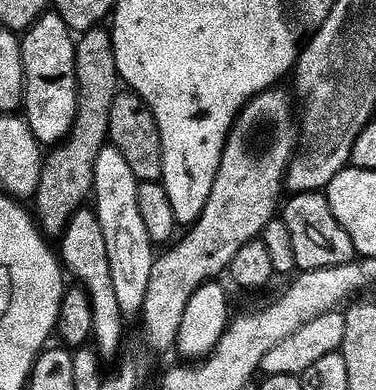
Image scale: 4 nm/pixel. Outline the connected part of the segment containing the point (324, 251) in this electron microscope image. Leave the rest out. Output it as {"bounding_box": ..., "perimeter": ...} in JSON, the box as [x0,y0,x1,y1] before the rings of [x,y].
{"bounding_box":[281,191,356,271],"perimeter":[[[305,191],[292,193],[287,202],[281,206],[283,223],[289,227],[293,239],[293,253],[297,256],[296,271],[337,268],[339,265],[349,265],[356,261],[355,245],[349,240],[349,232],[341,228],[341,220],[333,216],[333,208],[329,208],[326,193],[320,191]]]}

